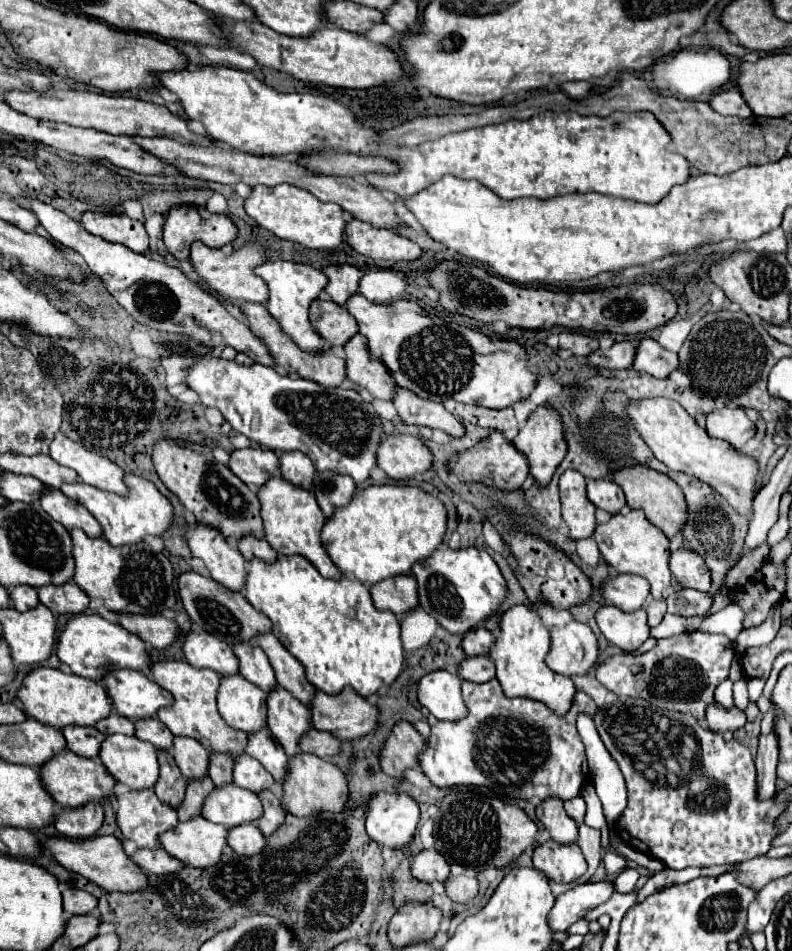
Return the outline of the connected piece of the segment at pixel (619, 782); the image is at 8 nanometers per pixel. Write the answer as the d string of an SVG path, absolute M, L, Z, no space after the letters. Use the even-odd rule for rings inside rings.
M579 713L577 731L585 743L591 779L593 779L597 795L603 803L603 813L605 813L607 825L613 829L615 821L621 817L623 809L627 807L625 779L623 779L617 763L613 761L613 757L605 749L603 741L599 739L595 723L589 715Z

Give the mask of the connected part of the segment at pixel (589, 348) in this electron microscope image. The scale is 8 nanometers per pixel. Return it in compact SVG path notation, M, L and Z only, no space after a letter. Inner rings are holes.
M561 333L559 335L559 347L571 349L573 355L591 355L599 349L597 337L583 335L583 333Z

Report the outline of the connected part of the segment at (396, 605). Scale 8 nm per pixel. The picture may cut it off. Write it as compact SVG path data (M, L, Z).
M411 573L403 577L391 577L387 581L379 581L379 585L371 585L371 599L377 609L393 611L395 615L403 615L417 607L417 581Z

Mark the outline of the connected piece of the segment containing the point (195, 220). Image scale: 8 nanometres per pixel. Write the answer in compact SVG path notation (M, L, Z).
M181 205L173 207L167 217L165 217L165 227L163 227L163 243L167 251L177 259L177 261L189 261L189 249L193 241L203 241L207 247L223 247L231 243L237 237L237 227L227 215L215 215L209 213L205 207L191 207L191 205Z

